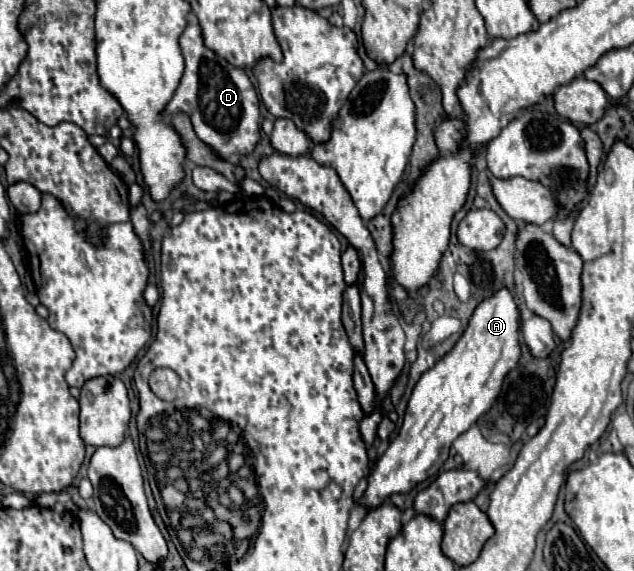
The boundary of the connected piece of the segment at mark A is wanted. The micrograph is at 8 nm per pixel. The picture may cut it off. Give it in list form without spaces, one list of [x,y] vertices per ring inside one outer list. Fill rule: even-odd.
[[[500,289],[476,307],[456,345],[416,383],[404,415],[404,427],[374,463],[368,489],[358,503],[376,507],[392,493],[408,493],[416,483],[434,477],[448,459],[452,441],[466,433],[492,407],[504,377],[516,367],[518,359],[520,321],[516,299],[508,289]]]

